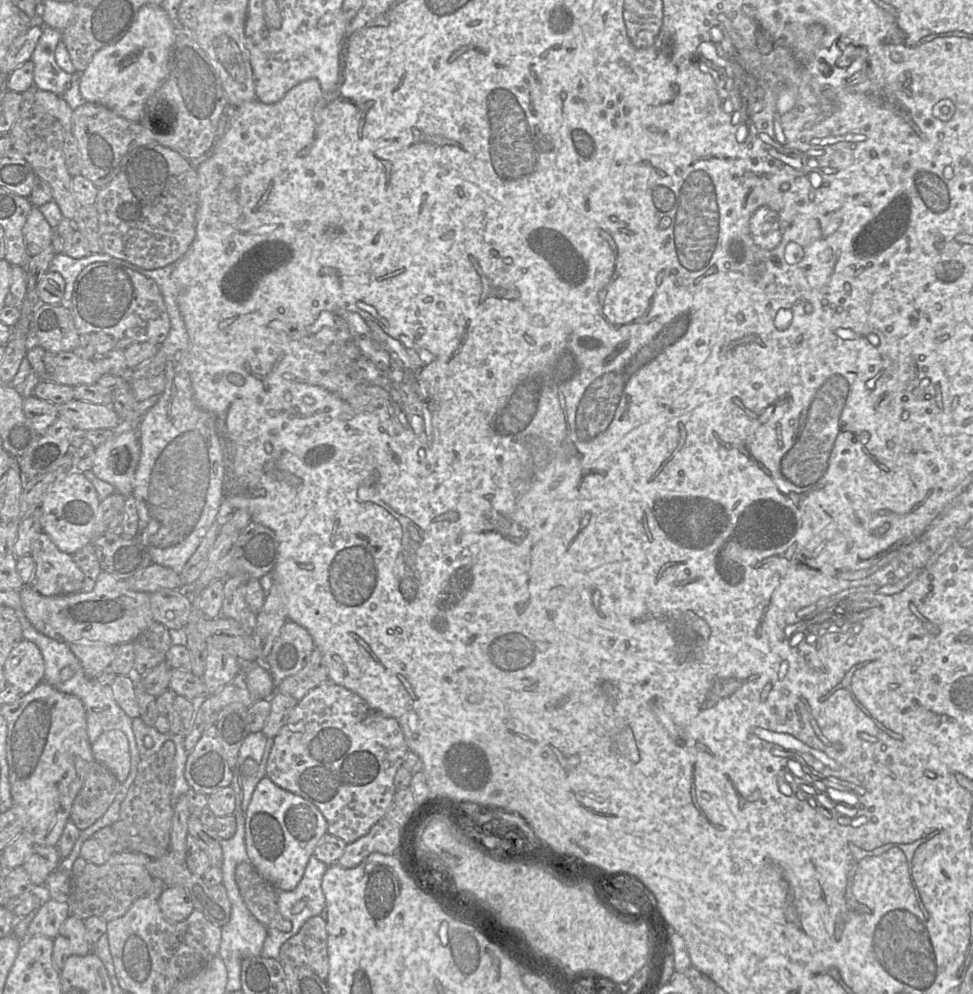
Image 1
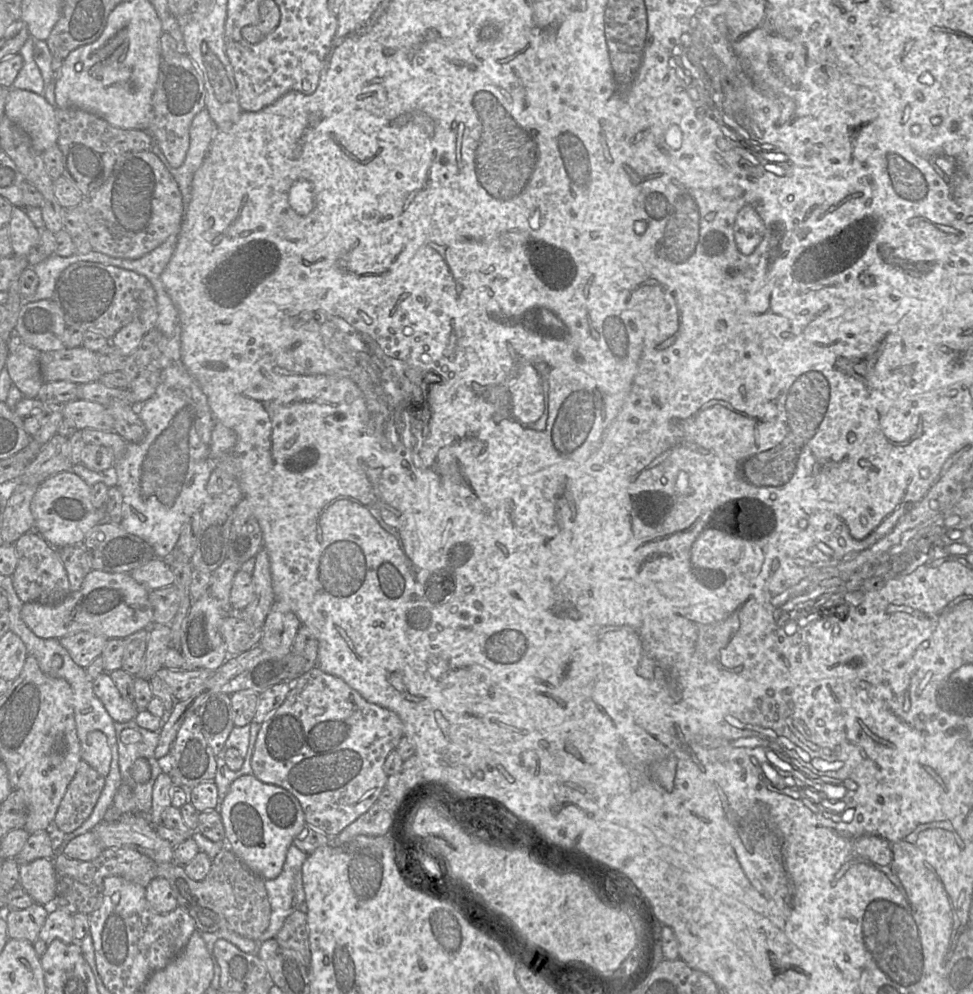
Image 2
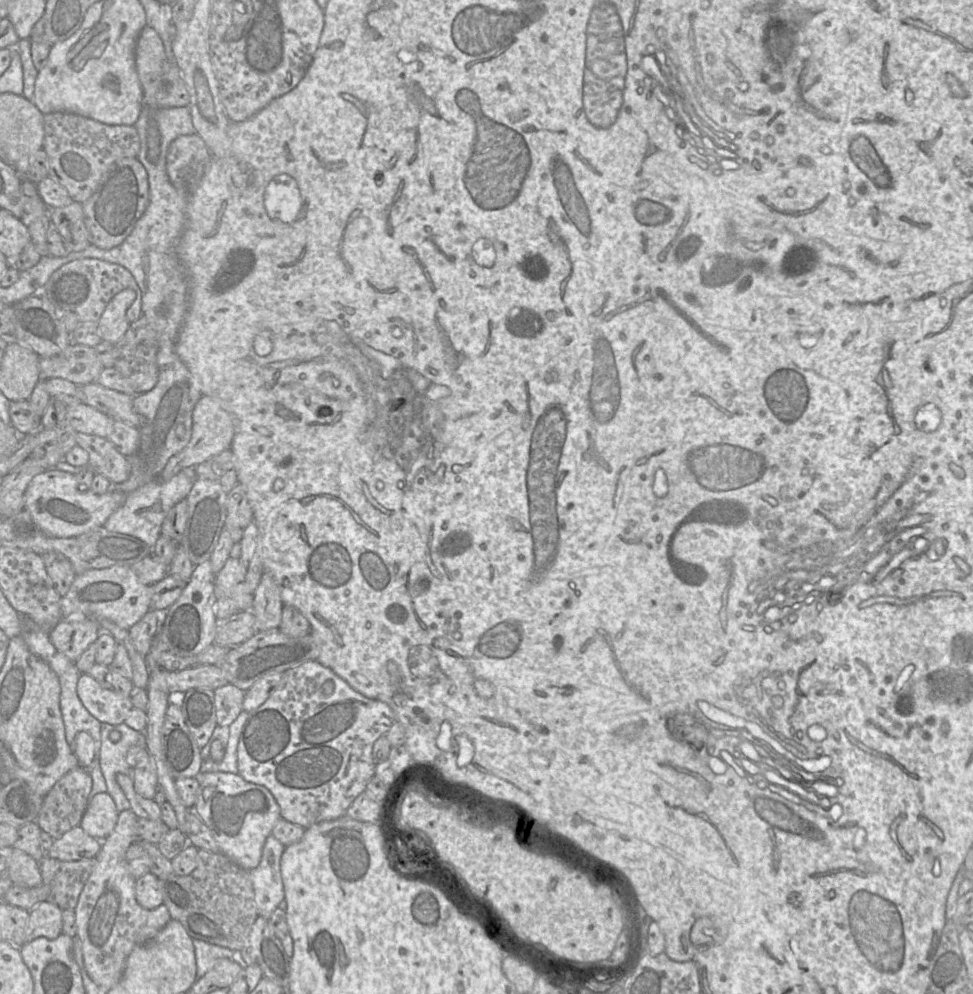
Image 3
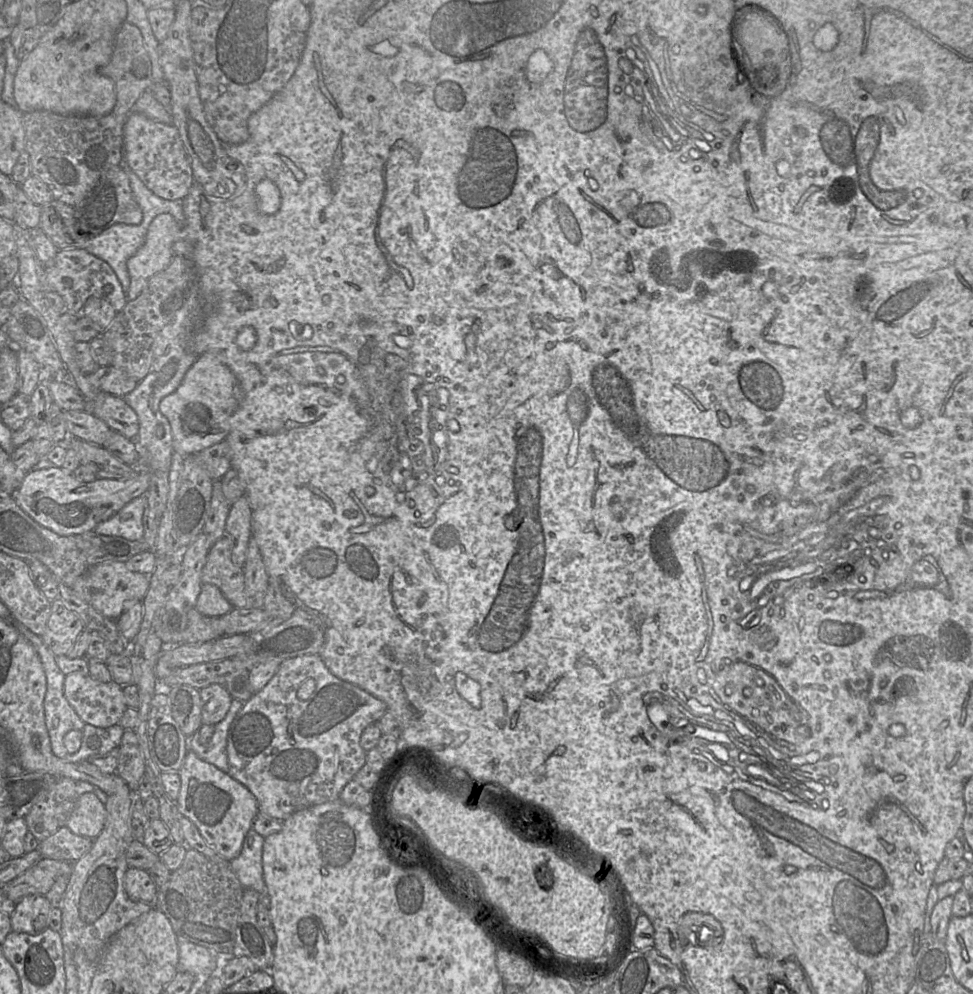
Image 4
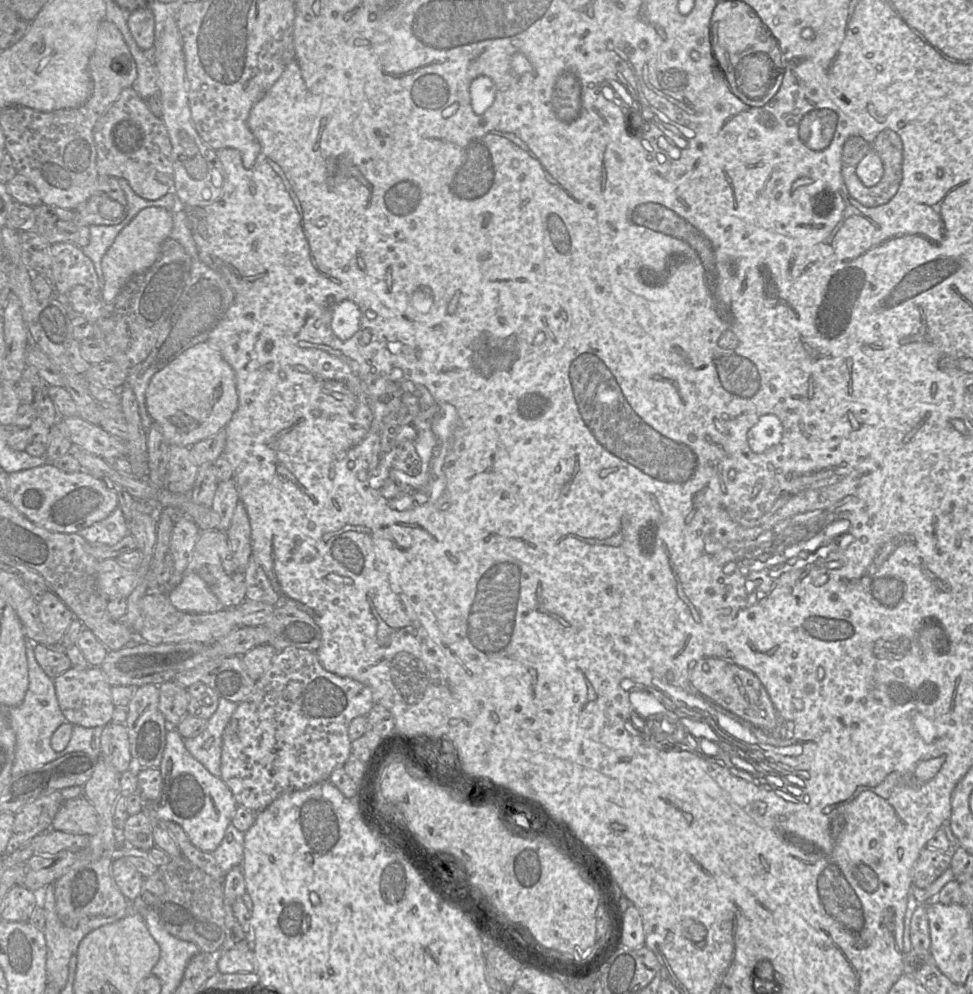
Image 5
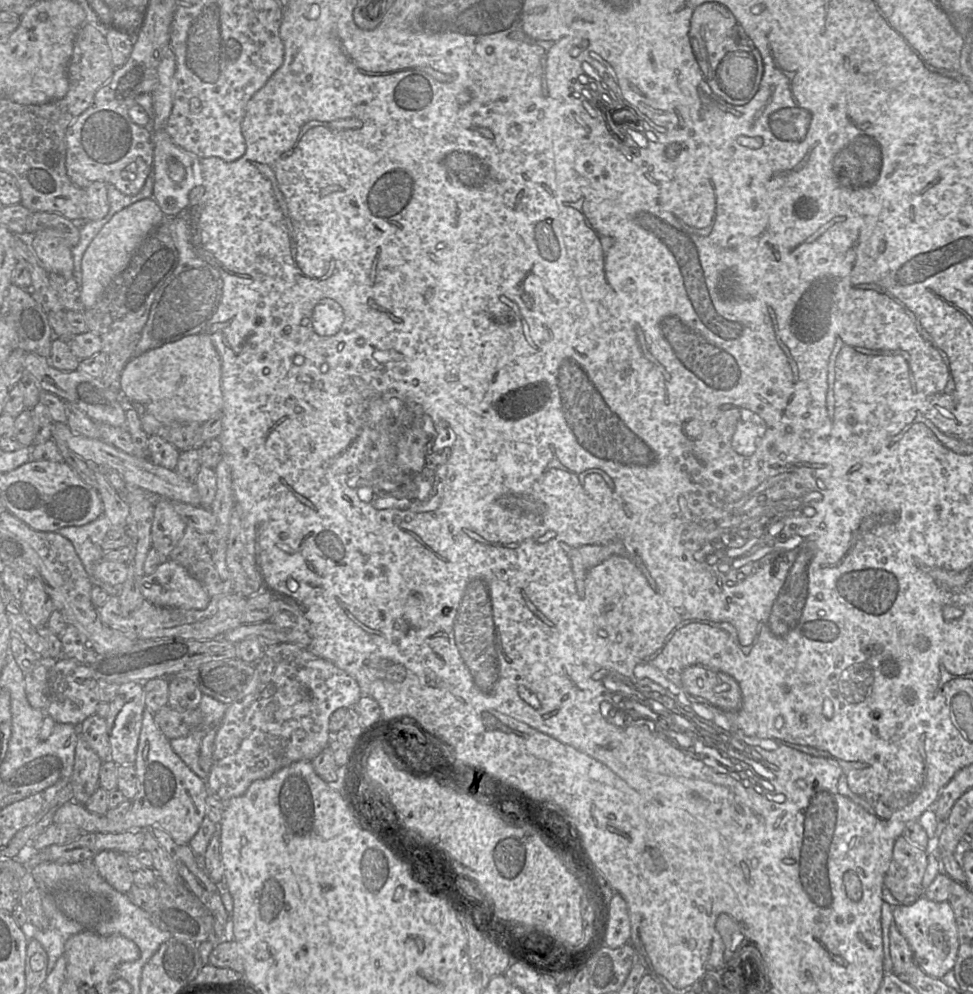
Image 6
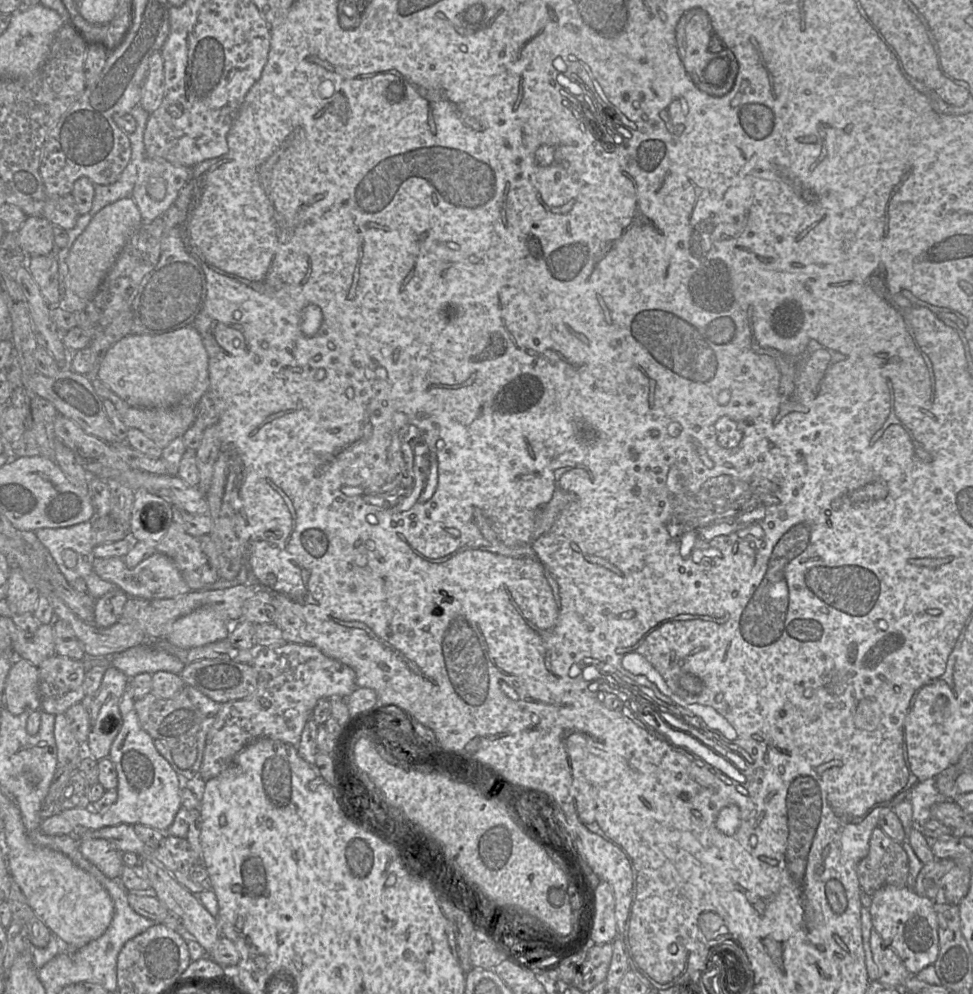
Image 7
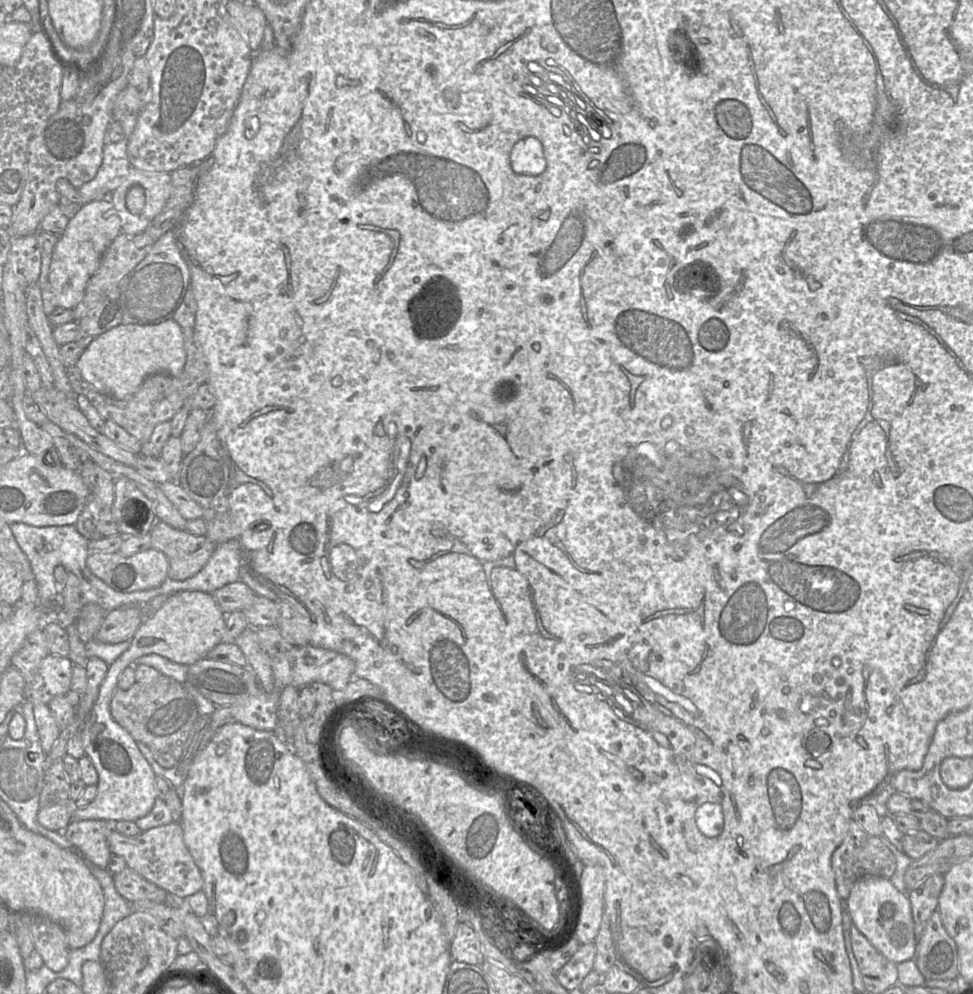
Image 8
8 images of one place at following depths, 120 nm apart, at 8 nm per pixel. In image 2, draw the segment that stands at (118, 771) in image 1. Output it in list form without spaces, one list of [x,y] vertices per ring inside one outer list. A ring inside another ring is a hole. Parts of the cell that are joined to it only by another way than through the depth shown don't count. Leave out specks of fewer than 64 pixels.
[[[98,730],[90,732],[81,742],[81,758],[103,776],[107,776],[112,762],[112,750],[107,736]]]

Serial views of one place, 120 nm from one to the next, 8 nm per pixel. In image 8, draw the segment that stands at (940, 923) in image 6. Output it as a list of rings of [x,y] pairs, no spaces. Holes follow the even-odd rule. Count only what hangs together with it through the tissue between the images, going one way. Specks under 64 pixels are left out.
[[[864,877],[857,880],[844,902],[853,925],[889,961],[899,964],[914,959],[918,938],[911,904],[904,892],[897,890],[888,878]]]

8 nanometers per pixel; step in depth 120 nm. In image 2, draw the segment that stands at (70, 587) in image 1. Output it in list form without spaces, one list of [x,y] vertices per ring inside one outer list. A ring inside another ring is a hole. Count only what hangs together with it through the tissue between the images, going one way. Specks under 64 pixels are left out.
[[[37,532],[22,535],[13,544],[18,563],[11,575],[13,588],[23,603],[37,602],[43,605],[56,605],[69,595],[70,587],[67,572],[59,552]]]

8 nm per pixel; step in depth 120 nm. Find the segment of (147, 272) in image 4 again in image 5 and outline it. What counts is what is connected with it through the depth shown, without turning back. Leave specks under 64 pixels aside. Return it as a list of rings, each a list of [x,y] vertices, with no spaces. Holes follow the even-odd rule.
[[[147,207],[120,231],[101,260],[103,274],[100,298],[111,302],[125,282],[133,275],[142,273],[158,258],[162,243],[170,237],[173,227],[172,213],[162,207]]]

